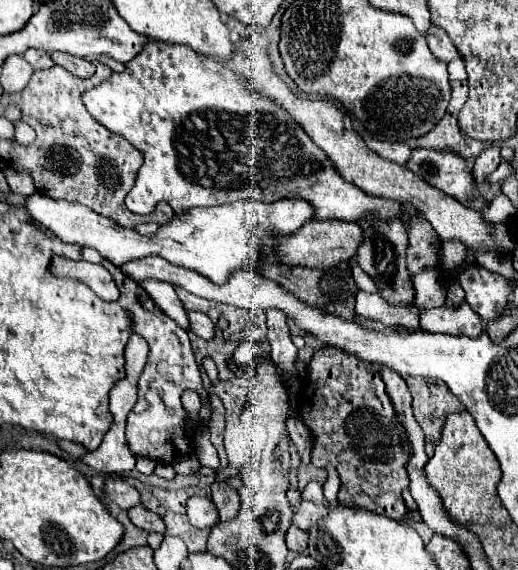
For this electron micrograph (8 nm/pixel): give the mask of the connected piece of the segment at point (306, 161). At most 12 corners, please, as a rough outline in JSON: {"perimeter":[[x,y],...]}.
{"perimeter":[[148,41],[84,93],[144,155],[126,207],[296,195],[402,217],[276,103]]}

